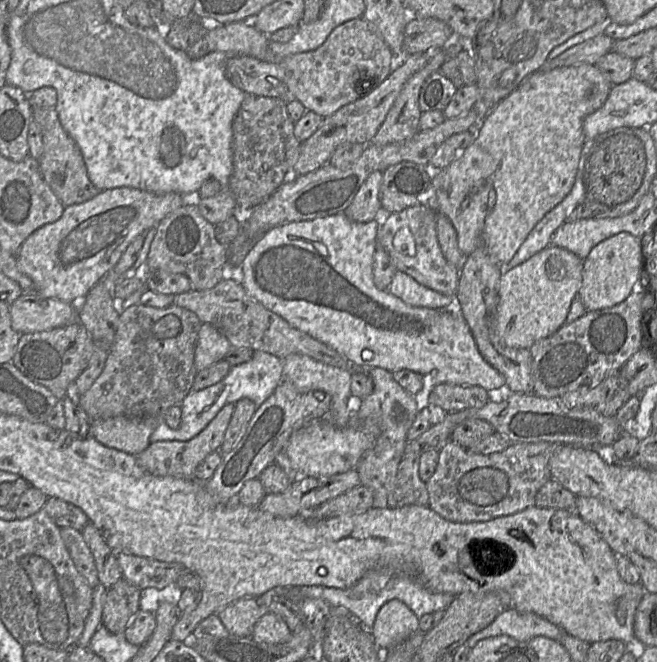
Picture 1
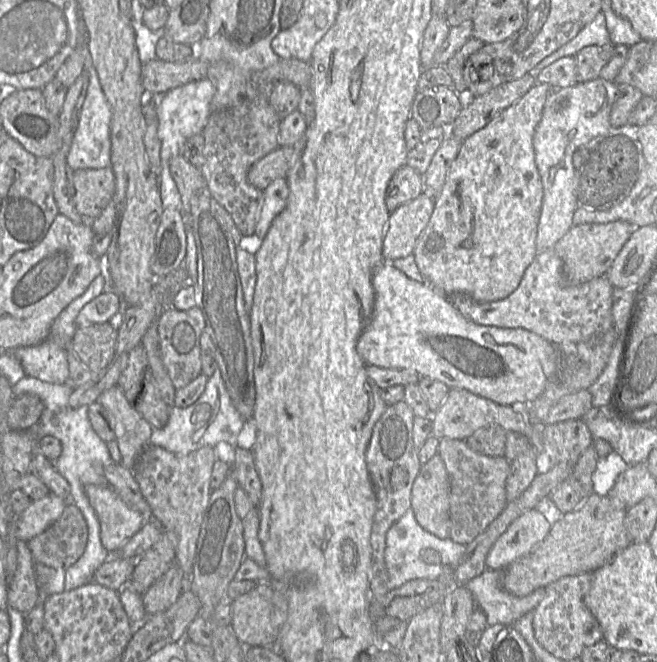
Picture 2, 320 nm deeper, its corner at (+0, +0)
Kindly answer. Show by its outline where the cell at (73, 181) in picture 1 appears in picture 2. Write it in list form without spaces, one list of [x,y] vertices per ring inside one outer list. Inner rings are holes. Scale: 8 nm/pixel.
[[[112,167],[73,171],[72,203],[86,220],[94,220],[112,200],[115,176]]]

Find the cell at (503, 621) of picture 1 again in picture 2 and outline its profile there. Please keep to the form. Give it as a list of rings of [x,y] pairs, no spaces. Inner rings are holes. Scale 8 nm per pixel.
[[[486,569],[481,575],[465,584],[473,595],[476,607],[484,612],[488,626],[496,624],[512,626],[523,615],[533,611],[545,596],[545,588],[538,588],[524,597],[514,596],[503,588],[502,579],[503,570]]]

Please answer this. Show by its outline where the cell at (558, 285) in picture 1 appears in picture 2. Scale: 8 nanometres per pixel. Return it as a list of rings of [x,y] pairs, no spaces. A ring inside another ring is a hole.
[[[620,220],[604,224],[588,223],[572,226],[553,247],[562,260],[563,271],[568,282],[578,285],[606,275],[635,228],[640,227]]]

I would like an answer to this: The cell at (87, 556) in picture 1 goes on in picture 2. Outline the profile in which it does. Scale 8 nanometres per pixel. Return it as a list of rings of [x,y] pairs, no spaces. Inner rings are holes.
[[[67,503],[61,516],[27,545],[35,563],[66,570],[83,554],[87,536],[87,524],[81,511]]]

